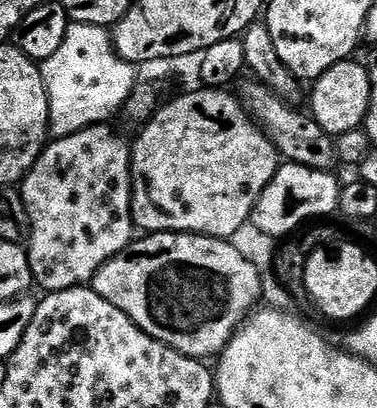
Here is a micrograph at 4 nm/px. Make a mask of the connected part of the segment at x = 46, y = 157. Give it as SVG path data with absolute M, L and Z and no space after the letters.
M94 125L85 128L83 131L77 131L74 133L74 135L68 135L62 139L53 139L52 142L46 146L45 150L42 151L40 157L37 158L36 163L33 164L33 168L29 170L28 175L25 176L23 182L20 184L19 190L21 192L21 196L23 197L23 201L25 202L27 213L29 214L29 238L27 240L29 268L33 274L34 284L36 284L38 288L41 286L43 289L42 292L52 293L54 291L66 291L72 287L80 287L82 285L88 284L90 280L92 280L93 276L97 274L97 270L99 270L108 259L113 258L114 255L118 255L120 251L124 251L130 243L134 242L135 234L133 235L133 231L135 232L135 224L133 222L133 213L131 210L131 147L128 142L124 143L124 141L121 140L119 136L117 136L116 133L113 132L111 128L109 128L109 125Z

